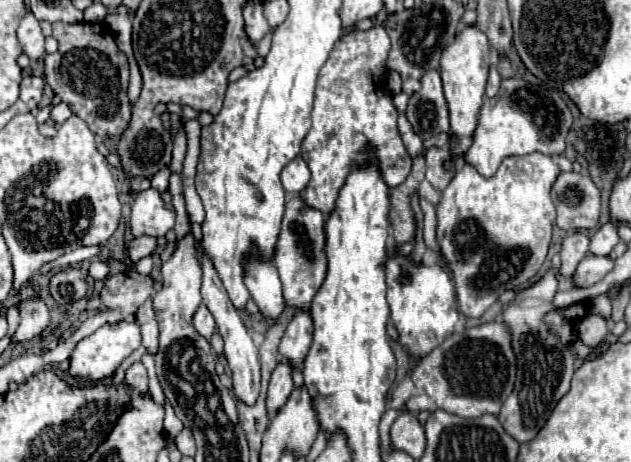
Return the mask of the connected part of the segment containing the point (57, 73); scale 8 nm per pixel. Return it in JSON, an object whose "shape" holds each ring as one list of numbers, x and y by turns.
{"shape":[[53,24,53,38,59,42,55,54,45,56,45,80,51,90,87,122,89,130,97,136,121,136,131,120,131,106,127,98,129,62,117,48,105,24]]}

